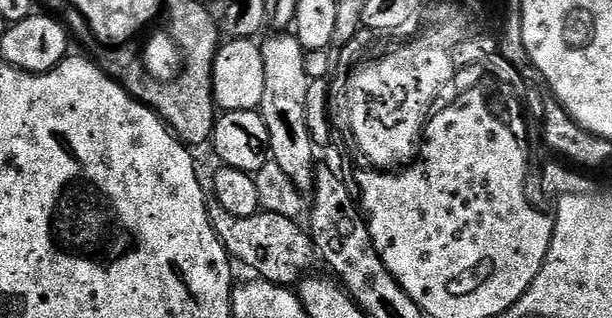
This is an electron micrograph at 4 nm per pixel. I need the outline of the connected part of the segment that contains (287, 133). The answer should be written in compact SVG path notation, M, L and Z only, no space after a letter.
M293 35L270 36L274 37L261 42L264 59L264 99L260 106L264 127L268 127L270 156L276 163L280 163L284 175L288 175L292 183L296 183L299 191L304 195L310 195L314 191L316 146L310 138L306 114L308 87L311 83L308 71L304 71L307 50L302 48L302 44Z

